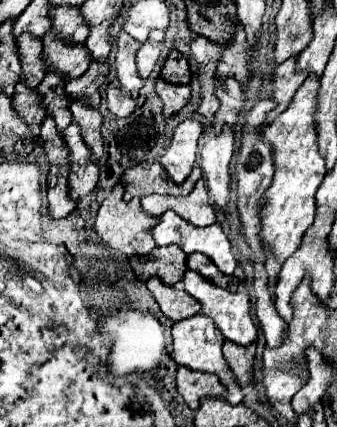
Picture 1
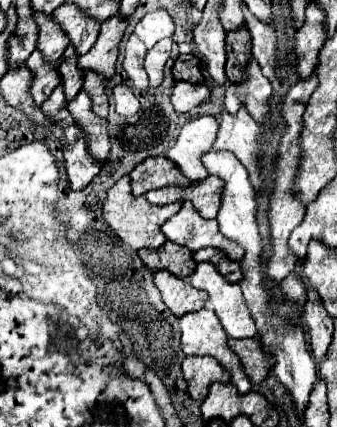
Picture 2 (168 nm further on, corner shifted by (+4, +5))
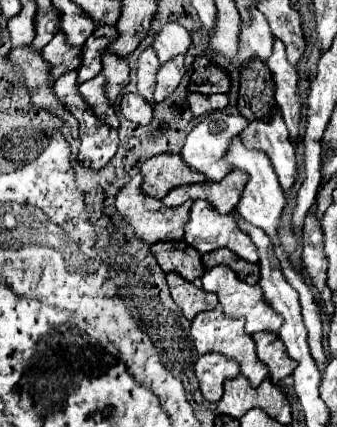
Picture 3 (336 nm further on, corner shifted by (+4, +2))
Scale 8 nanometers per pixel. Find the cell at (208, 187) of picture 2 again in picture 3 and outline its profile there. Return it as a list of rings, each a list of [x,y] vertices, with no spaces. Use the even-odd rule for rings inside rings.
[[[238,169],[230,171],[222,181],[204,181],[204,183],[194,183],[194,185],[182,185],[172,189],[162,203],[166,207],[178,207],[186,203],[188,199],[204,199],[208,201],[220,215],[228,215],[240,199],[240,189],[248,177],[240,173]]]

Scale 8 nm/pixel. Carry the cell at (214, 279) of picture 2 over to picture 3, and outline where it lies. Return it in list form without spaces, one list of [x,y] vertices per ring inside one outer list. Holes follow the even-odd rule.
[[[224,265],[208,269],[202,275],[202,289],[212,291],[212,293],[218,295],[220,307],[222,307],[226,317],[244,319],[246,321],[246,327],[244,327],[246,333],[252,335],[252,333],[258,333],[258,331],[276,331],[276,329],[280,329],[280,317],[276,317],[276,313],[272,313],[272,309],[268,309],[268,305],[264,305],[260,287],[240,281],[232,269],[228,269]]]

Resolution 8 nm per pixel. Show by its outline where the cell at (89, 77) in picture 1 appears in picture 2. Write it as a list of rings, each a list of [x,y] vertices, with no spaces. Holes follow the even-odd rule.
[[[108,18],[108,22],[102,22],[100,36],[92,50],[84,56],[80,56],[78,66],[82,70],[94,70],[106,78],[116,74],[116,60],[118,60],[118,44],[126,32],[128,18]]]

